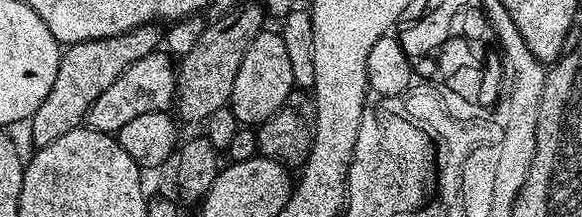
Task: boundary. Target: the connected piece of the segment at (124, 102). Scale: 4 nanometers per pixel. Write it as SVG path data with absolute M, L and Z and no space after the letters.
M156 52L137 60L137 64L129 64L97 100L93 100L93 108L89 108L85 122L92 130L118 135L129 120L142 116L144 112L170 111L175 101L175 79L177 66L172 55L167 52Z

